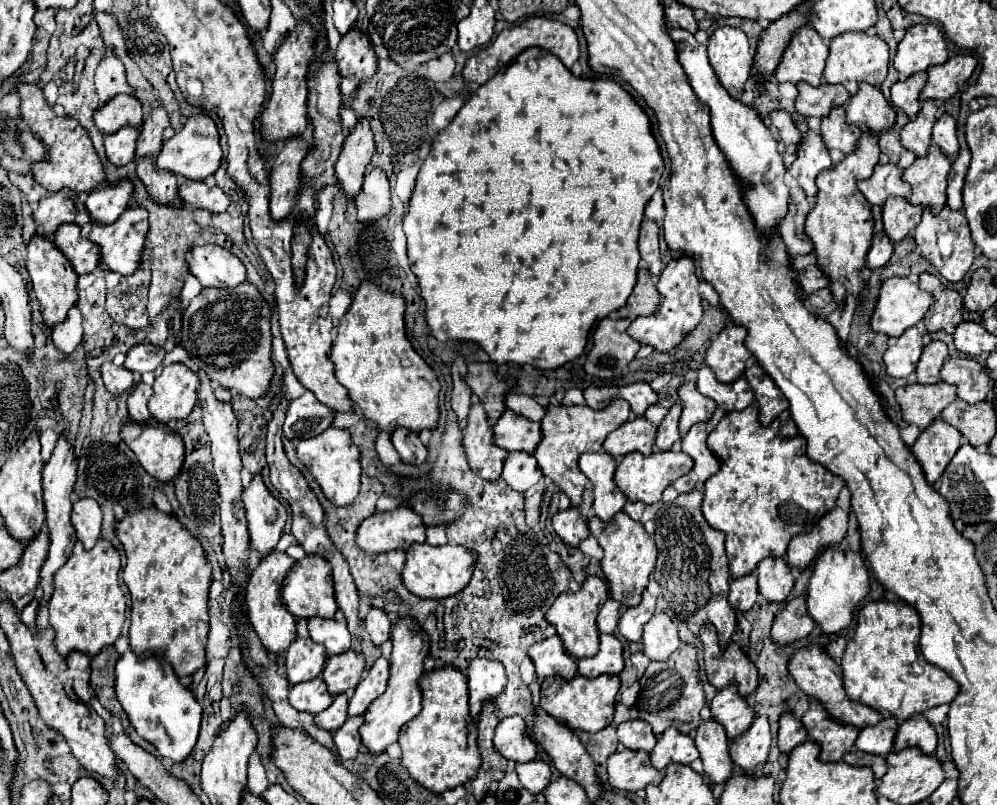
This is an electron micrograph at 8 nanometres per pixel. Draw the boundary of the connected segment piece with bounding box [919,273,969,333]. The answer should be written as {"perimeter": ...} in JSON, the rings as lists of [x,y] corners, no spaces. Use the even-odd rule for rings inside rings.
{"perimeter":[[[921,273],[919,287],[923,291],[933,293],[933,297],[935,297],[935,303],[931,305],[931,309],[923,317],[923,323],[929,333],[941,331],[947,325],[959,325],[963,319],[965,321],[969,319],[969,313],[963,309],[961,295],[953,289],[943,289],[941,281],[935,275]]]}

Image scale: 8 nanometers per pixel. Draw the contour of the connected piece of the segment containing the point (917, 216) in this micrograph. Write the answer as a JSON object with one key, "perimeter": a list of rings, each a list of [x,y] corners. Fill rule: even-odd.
{"perimeter":[[[891,197],[883,205],[883,227],[893,243],[909,235],[909,231],[921,221],[923,209],[907,203],[903,197]]]}

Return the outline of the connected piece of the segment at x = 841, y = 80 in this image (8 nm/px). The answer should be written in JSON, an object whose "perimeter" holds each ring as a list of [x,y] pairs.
{"perimeter":[[[865,31],[863,33],[845,33],[831,41],[823,77],[827,83],[843,85],[853,95],[861,81],[865,81],[869,85],[881,85],[887,75],[887,67],[889,67],[889,47],[883,39],[879,39],[877,35],[867,35]]]}

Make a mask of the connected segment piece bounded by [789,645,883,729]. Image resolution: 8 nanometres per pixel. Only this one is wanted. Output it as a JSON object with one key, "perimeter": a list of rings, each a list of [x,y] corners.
{"perimeter":[[[817,645],[813,647],[807,647],[807,649],[801,649],[797,651],[791,661],[789,661],[789,673],[793,675],[795,683],[813,699],[817,699],[825,709],[827,713],[839,721],[839,723],[845,723],[845,725],[853,725],[857,729],[861,727],[869,727],[873,723],[879,723],[883,719],[883,715],[879,711],[873,711],[871,707],[863,705],[863,703],[857,703],[857,701],[851,701],[845,693],[845,687],[843,687],[843,673],[841,673],[841,667]]]}

